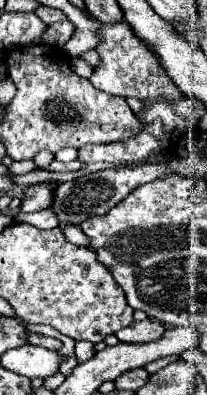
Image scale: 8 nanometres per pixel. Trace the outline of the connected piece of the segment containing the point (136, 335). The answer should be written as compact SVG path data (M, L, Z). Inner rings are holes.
M143 320L143 322L133 322L127 328L121 328L115 336L119 342L129 342L129 344L139 344L139 342L153 342L165 332L163 324L155 320Z

